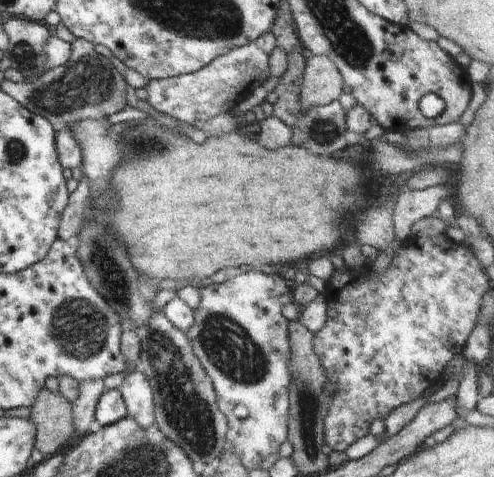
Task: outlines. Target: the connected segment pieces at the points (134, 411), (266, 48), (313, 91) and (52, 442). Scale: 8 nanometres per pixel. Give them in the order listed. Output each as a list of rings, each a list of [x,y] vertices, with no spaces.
[[[134,370],[126,374],[120,391],[127,406],[128,416],[135,418],[142,428],[155,424],[153,390],[142,371]]]
[[[268,31],[248,45],[216,57],[199,71],[168,79],[150,79],[146,86],[147,101],[158,112],[190,125],[198,120],[212,120],[224,112],[230,113],[271,76],[269,56],[276,46],[275,35]]]
[[[306,54],[305,61],[300,109],[328,104],[347,90],[338,67],[328,56]]]
[[[42,387],[31,406],[30,419],[37,430],[35,447],[45,458],[72,444],[75,438],[72,405],[62,393]]]

